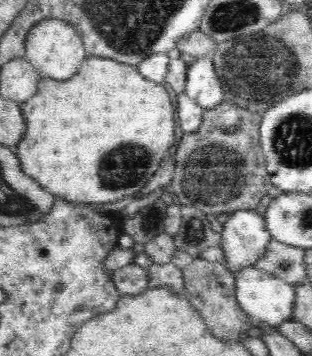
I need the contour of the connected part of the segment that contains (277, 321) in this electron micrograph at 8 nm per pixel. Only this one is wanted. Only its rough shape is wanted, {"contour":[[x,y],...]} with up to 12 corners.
{"contour":[[257,267],[235,275],[236,300],[253,321],[291,321],[295,290]]}

